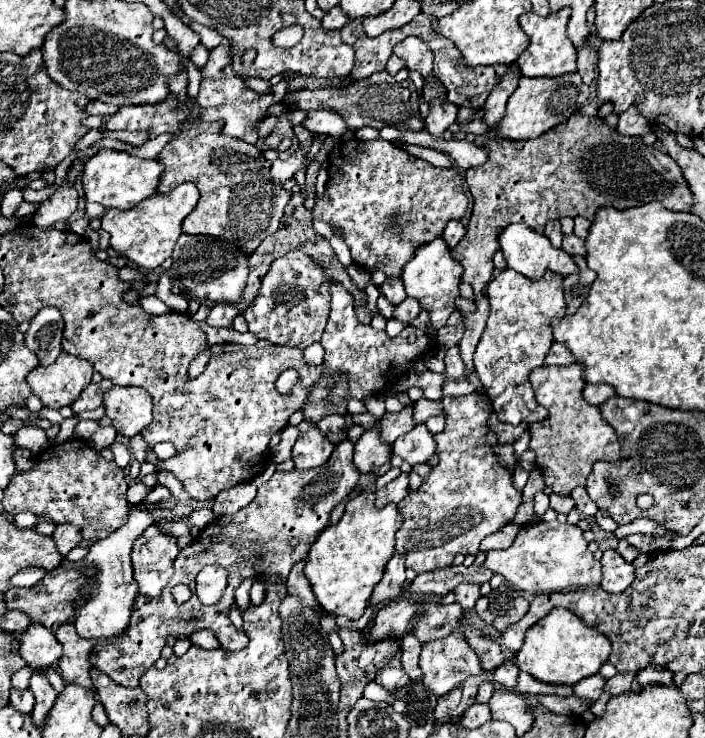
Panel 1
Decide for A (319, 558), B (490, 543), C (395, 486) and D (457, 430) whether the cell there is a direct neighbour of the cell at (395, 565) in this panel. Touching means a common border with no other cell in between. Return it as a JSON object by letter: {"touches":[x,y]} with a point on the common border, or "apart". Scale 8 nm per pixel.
{"A":{"touches":[382,573]},"B":"apart","C":"apart","D":{"touches":[403,555]}}

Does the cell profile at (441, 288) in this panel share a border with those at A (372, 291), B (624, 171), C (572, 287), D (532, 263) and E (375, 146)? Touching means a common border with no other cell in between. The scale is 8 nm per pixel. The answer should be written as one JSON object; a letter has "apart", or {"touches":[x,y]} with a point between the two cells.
{"A":"apart","B":{"touches":[458,262]},"C":"apart","D":"apart","E":{"touches":[415,249]}}

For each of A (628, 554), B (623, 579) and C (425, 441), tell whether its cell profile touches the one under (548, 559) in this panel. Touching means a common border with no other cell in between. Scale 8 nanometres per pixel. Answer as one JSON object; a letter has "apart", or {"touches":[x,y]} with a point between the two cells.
{"A":"apart","B":{"touches":[601,572]},"C":"apart"}

